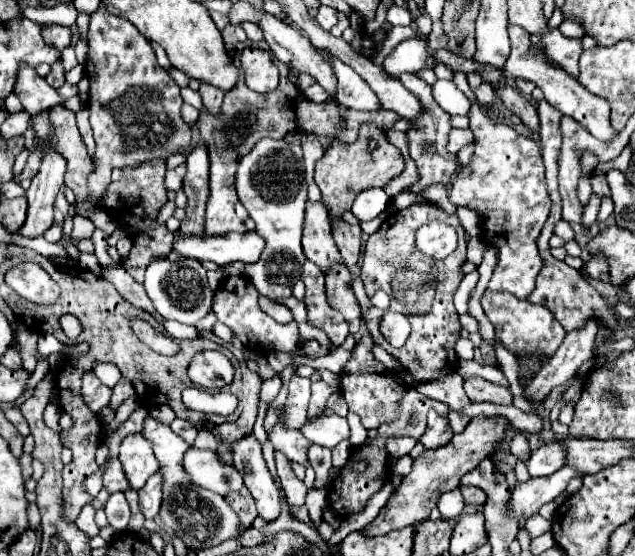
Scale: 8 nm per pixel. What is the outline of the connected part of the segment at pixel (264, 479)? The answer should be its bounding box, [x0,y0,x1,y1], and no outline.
[230,433,280,521]

